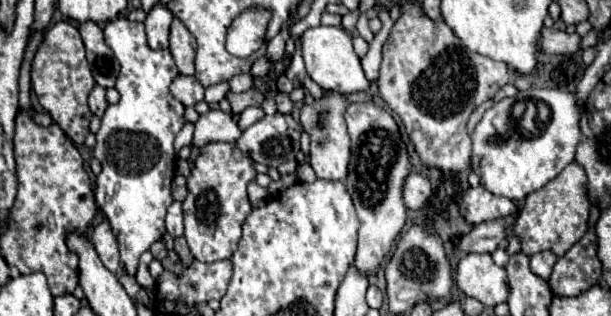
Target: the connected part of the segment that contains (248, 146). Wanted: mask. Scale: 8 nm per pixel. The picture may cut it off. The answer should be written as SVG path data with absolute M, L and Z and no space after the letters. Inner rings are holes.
M290 114L264 116L242 132L236 146L254 162L278 168L300 152L300 124Z

